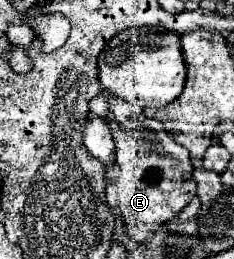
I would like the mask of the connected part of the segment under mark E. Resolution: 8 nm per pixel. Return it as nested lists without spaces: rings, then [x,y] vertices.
[[[118,123],[112,127],[114,139],[116,139],[116,165],[120,167],[122,175],[118,181],[118,215],[124,219],[130,237],[136,243],[148,243],[154,231],[158,231],[160,225],[170,223],[196,195],[196,181],[192,177],[194,163],[190,161],[186,149],[172,141],[172,137],[166,131],[146,131],[146,129],[134,129],[126,127],[122,129]]]

